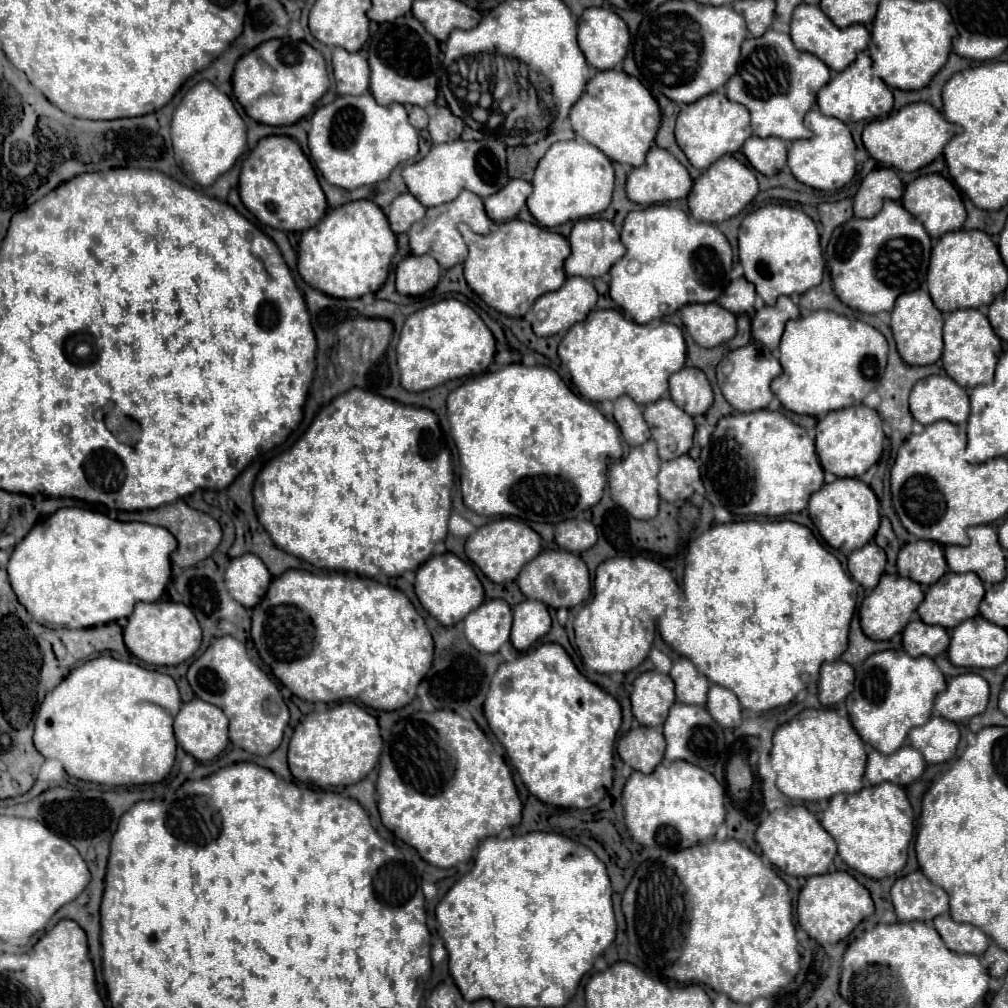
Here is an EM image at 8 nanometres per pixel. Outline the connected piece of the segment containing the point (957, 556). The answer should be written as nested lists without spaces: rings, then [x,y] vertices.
[[[970,526],[968,546],[946,546],[944,556],[952,572],[974,572],[982,582],[996,584],[1006,574],[1004,550],[992,526]]]

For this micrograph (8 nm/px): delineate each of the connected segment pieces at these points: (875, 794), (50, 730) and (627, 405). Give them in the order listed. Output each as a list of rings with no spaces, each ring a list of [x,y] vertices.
[[[882,782],[880,786],[866,786],[856,794],[836,794],[834,798],[830,798],[824,818],[822,818],[822,828],[836,840],[838,856],[844,860],[846,866],[850,866],[852,870],[856,870],[868,878],[882,880],[882,878],[898,874],[904,868],[906,856],[908,856],[906,854],[908,844],[914,836],[912,822],[914,822],[914,812],[912,812],[912,806],[908,802],[904,788],[896,786],[892,782]]]
[[[100,656],[74,668],[66,680],[44,698],[36,730],[34,746],[44,758],[56,758],[64,764],[64,770],[80,780],[128,786],[128,784],[152,784],[168,776],[176,758],[176,738],[172,738],[172,718],[180,710],[180,694],[176,682],[162,672],[146,670],[138,664]]]
[[[620,396],[614,402],[614,420],[620,426],[620,432],[630,446],[640,446],[646,440],[650,440],[648,424],[642,418],[640,406],[632,402],[632,398]]]

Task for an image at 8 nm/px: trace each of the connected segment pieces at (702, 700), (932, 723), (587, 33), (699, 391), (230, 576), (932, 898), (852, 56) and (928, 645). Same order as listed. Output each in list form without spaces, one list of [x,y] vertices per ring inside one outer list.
[[[676,658],[670,670],[670,678],[676,684],[676,702],[682,704],[706,704],[710,682],[688,658]]]
[[[932,716],[924,726],[916,726],[908,734],[910,744],[924,754],[928,764],[940,764],[956,754],[960,740],[958,726],[942,716]]]
[[[588,8],[578,20],[580,50],[596,70],[610,70],[622,64],[628,42],[626,22],[610,8]]]
[[[690,366],[670,376],[670,396],[676,402],[676,406],[680,406],[690,416],[706,414],[714,400],[712,386],[706,374]]]
[[[244,554],[230,560],[224,582],[230,596],[246,608],[254,608],[270,586],[270,572],[256,554]]]
[[[920,870],[898,878],[890,890],[890,898],[900,922],[934,920],[948,912],[948,894]]]
[[[800,4],[794,10],[792,22],[790,22],[790,38],[800,52],[804,50],[808,54],[814,54],[834,72],[840,72],[846,66],[850,66],[856,60],[858,52],[864,52],[870,44],[870,34],[862,24],[854,24],[846,30],[840,30],[832,24],[832,20],[818,6],[812,6],[812,4]]]
[[[920,620],[908,622],[908,626],[902,632],[902,644],[904,650],[910,656],[930,656],[936,658],[948,650],[948,630],[942,626],[928,626]]]

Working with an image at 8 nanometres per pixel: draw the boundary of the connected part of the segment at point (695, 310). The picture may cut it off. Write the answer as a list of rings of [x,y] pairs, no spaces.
[[[716,302],[688,304],[680,310],[680,318],[694,342],[704,348],[724,344],[736,334],[736,316]]]

